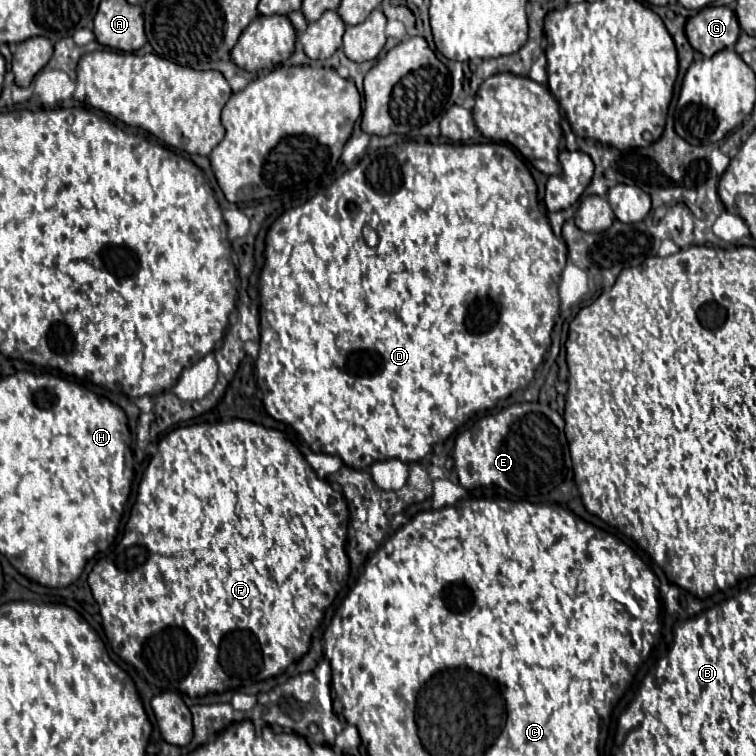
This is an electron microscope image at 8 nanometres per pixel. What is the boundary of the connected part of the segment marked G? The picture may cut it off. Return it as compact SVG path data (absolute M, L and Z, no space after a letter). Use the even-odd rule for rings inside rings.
M725 5L703 7L687 21L687 39L703 57L713 57L721 49L731 49L739 37L735 11Z

